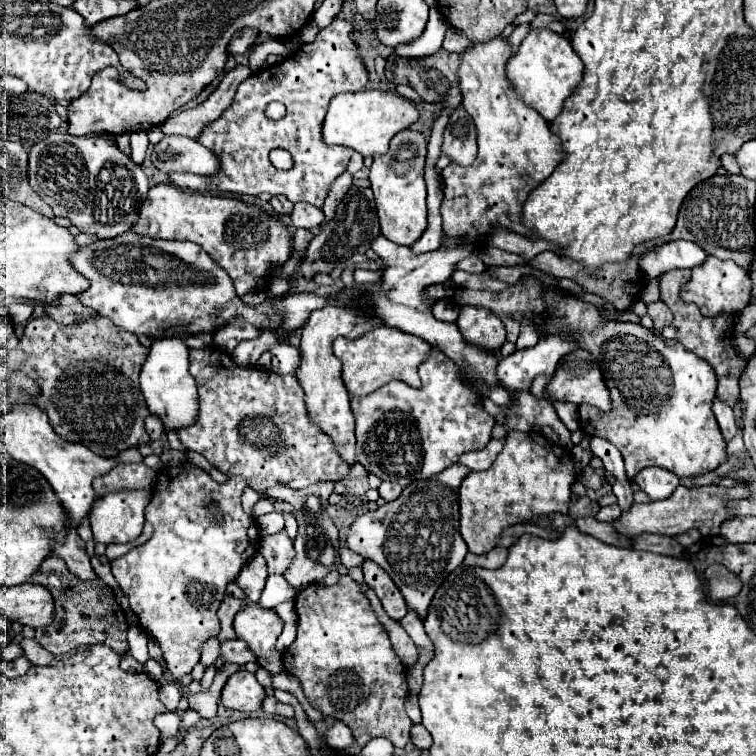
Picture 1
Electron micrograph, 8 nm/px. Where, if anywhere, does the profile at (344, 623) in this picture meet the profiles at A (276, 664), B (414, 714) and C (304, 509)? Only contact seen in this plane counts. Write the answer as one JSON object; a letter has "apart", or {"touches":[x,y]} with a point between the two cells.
{"A":{"touches":[282,661]},"B":{"touches":[405,710]},"C":{"touches":[309,584]}}

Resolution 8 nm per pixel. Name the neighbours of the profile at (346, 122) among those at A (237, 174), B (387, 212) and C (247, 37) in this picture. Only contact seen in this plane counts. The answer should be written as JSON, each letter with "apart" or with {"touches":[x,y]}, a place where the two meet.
{"A":{"touches":[324,117]},"B":{"touches":[390,141]},"C":"apart"}

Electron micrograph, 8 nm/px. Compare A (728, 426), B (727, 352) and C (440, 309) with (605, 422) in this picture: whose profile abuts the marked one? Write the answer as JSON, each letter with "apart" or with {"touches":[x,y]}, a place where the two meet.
{"A":{"touches":[716,421]},"B":{"touches":[704,360]},"C":{"touches":[454,303]}}

